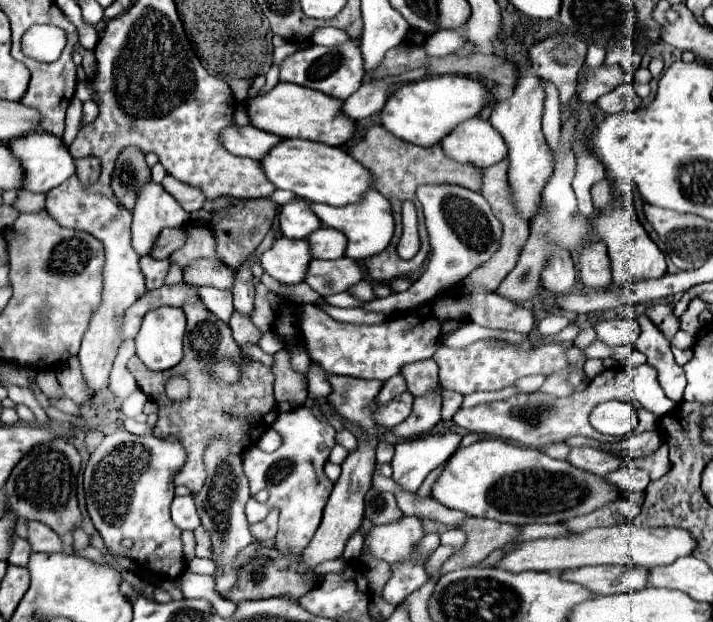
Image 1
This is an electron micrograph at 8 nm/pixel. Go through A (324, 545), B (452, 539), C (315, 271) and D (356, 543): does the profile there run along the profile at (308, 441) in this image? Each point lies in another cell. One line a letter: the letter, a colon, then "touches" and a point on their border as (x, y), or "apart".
A: touches (320, 519)
B: apart
C: apart
D: apart

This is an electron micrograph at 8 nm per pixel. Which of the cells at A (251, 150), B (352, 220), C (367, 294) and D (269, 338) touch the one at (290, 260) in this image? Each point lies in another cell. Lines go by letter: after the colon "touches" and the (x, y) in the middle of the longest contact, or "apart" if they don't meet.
A: apart
B: apart
C: apart
D: apart

